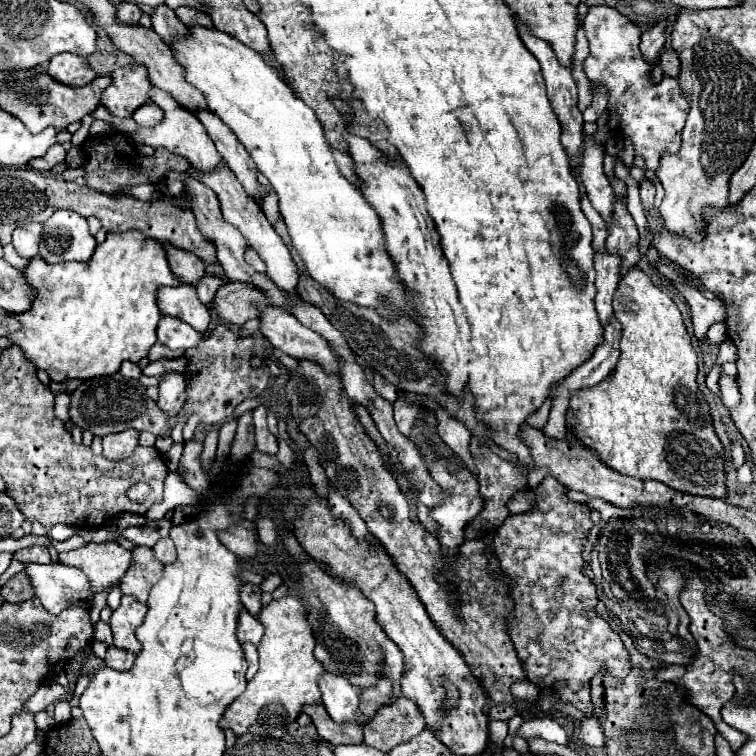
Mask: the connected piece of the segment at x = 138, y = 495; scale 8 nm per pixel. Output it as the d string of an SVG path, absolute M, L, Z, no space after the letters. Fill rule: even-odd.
M136 484L136 486L132 486L132 488L128 490L128 496L130 496L130 500L134 500L134 502L142 502L142 500L148 496L148 492L150 492L150 486L148 486L148 484Z

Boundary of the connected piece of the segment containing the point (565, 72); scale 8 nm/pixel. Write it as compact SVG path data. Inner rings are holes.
M518 22L518 30L520 30L520 38L522 38L524 46L534 54L534 58L536 58L536 60L540 62L540 66L542 66L542 76L544 76L548 100L550 100L550 104L552 104L552 108L554 108L554 112L556 112L556 116L558 116L558 120L560 120L560 126L562 126L562 136L560 136L562 146L564 146L564 150L566 150L566 154L568 154L568 158L570 158L572 174L574 174L574 178L578 180L580 196L586 196L586 188L584 188L584 184L580 184L580 178L576 176L576 160L580 160L580 144L582 144L582 140L584 140L584 132L582 132L582 124L584 124L584 122L582 122L582 112L580 112L578 106L576 106L578 90L576 90L574 78L572 78L572 70L566 68L566 66L562 66L562 64L556 60L556 54L552 52L552 48L550 48L544 40L534 38L534 36L530 34L530 30L528 30L526 24Z

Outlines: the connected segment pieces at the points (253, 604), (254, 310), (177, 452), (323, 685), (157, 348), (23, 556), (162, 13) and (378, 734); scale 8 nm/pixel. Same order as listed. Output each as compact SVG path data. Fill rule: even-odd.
M244 584L244 586L240 588L240 600L242 600L242 604L244 604L244 606L248 608L248 612L250 612L252 616L256 616L256 618L258 618L260 608L262 608L260 596L262 596L262 590L260 590L258 586L254 586L254 584Z
M226 282L224 286L218 288L214 300L212 300L212 310L230 324L244 324L246 320L258 318L258 306L270 304L262 292L252 288L250 284L242 282Z
M174 443L170 451L167 453L167 466L170 471L175 471L180 463L180 458L183 452L184 443Z
M326 670L324 676L320 676L318 686L322 692L322 704L326 706L334 722L344 722L344 720L358 722L360 720L358 690L352 688L348 680Z
M156 342L156 344L152 346L148 358L150 358L150 360L162 360L162 358L178 358L178 356L182 356L182 354L184 354L184 352L172 352L170 348L164 348L160 342Z
M32 546L32 548L18 550L18 552L14 554L14 558L16 558L18 562L24 562L24 564L28 564L28 562L36 562L36 564L48 564L48 562L52 562L52 560L50 560L48 550L46 550L46 548L40 548L40 546Z
M166 4L154 8L152 28L154 28L164 40L172 40L172 36L176 36L176 34L180 34L180 32L182 32L182 34L186 32L184 24L176 18L174 10L170 10Z
M402 696L390 706L382 708L364 728L364 742L382 752L390 752L394 746L420 734L424 728L424 716L420 716L416 704Z

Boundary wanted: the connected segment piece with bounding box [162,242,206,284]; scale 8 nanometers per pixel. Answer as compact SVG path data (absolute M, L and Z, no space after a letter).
M162 242L162 244L166 246L166 256L168 256L172 274L176 274L176 278L180 278L180 282L196 284L204 276L206 266L202 264L202 260L198 256L192 256L192 252L184 252L180 248L172 248L172 244L168 244L168 242Z

